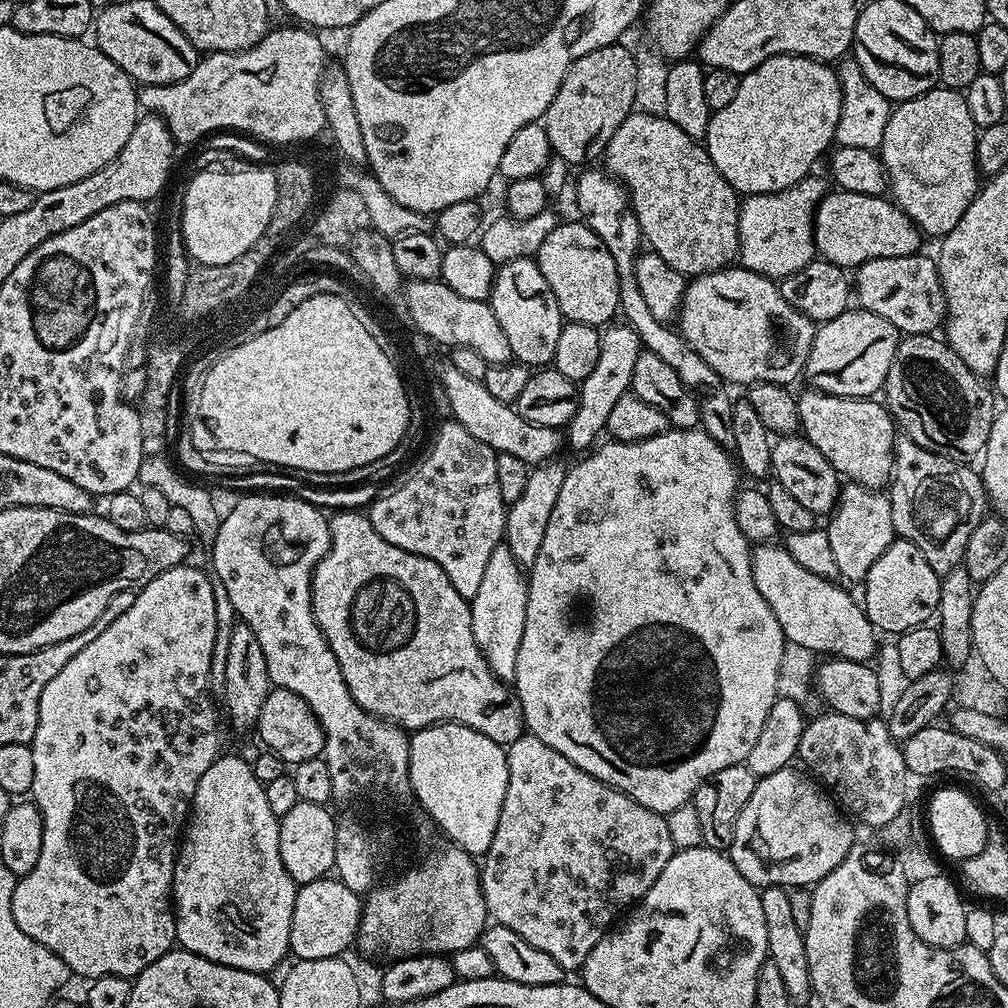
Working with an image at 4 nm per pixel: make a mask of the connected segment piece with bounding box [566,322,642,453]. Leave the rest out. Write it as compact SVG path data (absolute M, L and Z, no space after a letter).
M613 323L601 331L598 363L594 365L593 372L586 379L579 381L578 410L574 410L574 418L570 418L566 429L567 447L569 449L572 447L576 452L583 453L585 450L591 449L601 439L601 437L599 438L600 432L602 436L608 427L611 408L617 404L618 398L629 395L634 374L634 362L638 362L638 354L642 349L636 331L629 328L627 323L619 323Z

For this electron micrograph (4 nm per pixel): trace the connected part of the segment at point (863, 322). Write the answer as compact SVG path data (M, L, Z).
M849 310L838 314L838 318L830 318L817 327L803 379L826 396L875 397L884 387L901 339L902 333L895 326L873 312Z

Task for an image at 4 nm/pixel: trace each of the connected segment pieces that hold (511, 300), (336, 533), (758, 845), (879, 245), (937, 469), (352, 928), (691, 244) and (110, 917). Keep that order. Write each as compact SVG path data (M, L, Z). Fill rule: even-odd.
M518 258L499 265L492 283L490 303L510 341L513 357L533 370L551 365L554 349L558 346L558 334L562 334L566 321L560 312L558 298L554 298L550 282L542 278L542 270L538 270L535 259Z
M360 510L337 511L331 517L328 529L332 539L328 553L316 563L316 569L312 575L312 609L330 650L334 650L334 658L338 658L342 678L346 682L354 702L358 702L358 706L362 706L362 710L380 716L383 720L391 720L393 724L398 724L405 730L428 728L432 724L461 724L470 726L470 730L478 730L478 734L486 734L486 738L505 746L525 735L526 729L520 700L505 681L499 680L492 673L486 658L478 650L478 642L474 642L474 630L470 626L471 603L464 600L462 594L458 594L458 590L454 590L454 582L450 582L450 578L446 578L442 566L438 566L438 562L430 562L430 558L410 554L398 546L390 546L390 542L386 542L386 538L382 538L382 534L378 534L378 530L374 530L367 515Z
M789 766L778 770L778 774L757 779L750 802L738 814L734 838L727 850L738 874L761 890L815 886L854 846L849 817L811 775L794 769Z
M843 190L829 191L817 205L813 222L813 237L816 239L819 259L829 260L831 264L837 264L839 268L845 270L855 270L861 264L870 262L874 258L915 256L921 251L920 240L922 241L920 227L891 199L870 194L854 194Z
M903 434L897 435L892 455L892 479L886 495L890 502L896 536L901 540L914 542L914 546L922 550L926 562L934 566L940 577L945 576L952 568L963 565L970 534L974 533L974 528L986 516L986 493L981 473L977 469L975 472L967 463L934 454Z
M325 878L299 885L294 898L294 919L290 922L289 953L296 960L343 957L344 951L355 945L361 907L361 893L350 890L340 879Z
M633 110L626 118L626 122L622 122L622 126L618 126L618 130L614 130L614 138L610 138L608 149L604 151L602 157L602 164L628 191L628 200L632 204L634 214L638 218L638 226L642 230L647 247L651 251L657 252L666 262L670 262L670 266L674 266L674 270L678 270L686 278L718 272L722 268L729 267L737 259L740 251L739 212L741 201L738 199L737 192L730 186L730 182L726 182L726 178L722 178L722 174L718 174L714 162L708 156L708 149L704 147L701 141L692 140L686 134L682 134L682 130L678 130L678 126L674 126L674 122L670 122L667 116L663 114L655 116L652 112L640 111Z
M185 562L166 570L139 589L134 606L130 606L130 610L121 614L113 624L106 626L106 630L102 630L94 642L82 646L82 650L78 650L78 654L74 654L74 658L66 662L66 667L47 684L46 690L42 690L38 706L38 730L34 730L30 745L34 754L34 786L30 800L42 818L42 854L38 854L34 870L17 879L12 895L12 913L18 922L18 929L30 934L30 938L46 946L47 950L58 954L58 958L66 962L69 973L88 976L89 981L99 976L135 978L142 970L146 970L146 966L150 966L150 962L158 962L162 954L173 951L177 943L172 875L178 855L178 841L190 815L198 782L222 752L220 736L216 733L220 728L221 713L208 689L208 679L212 676L212 655L216 652L217 589L213 577L207 571L204 573L202 569L191 568L190 565Z

